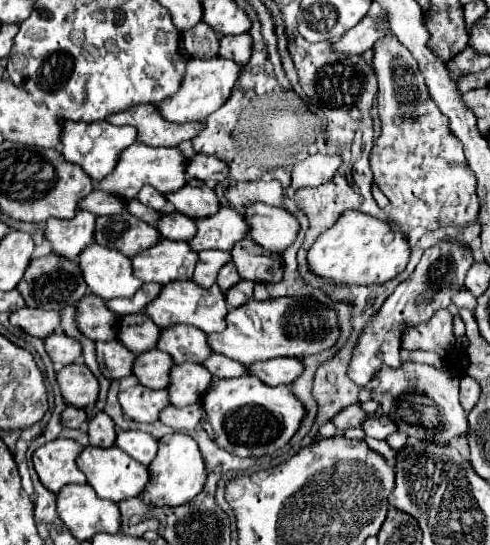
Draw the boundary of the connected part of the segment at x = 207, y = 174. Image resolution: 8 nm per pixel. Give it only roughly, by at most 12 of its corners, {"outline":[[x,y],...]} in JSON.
{"outline":[[198,153],[188,175],[216,185],[228,179],[224,161]]}

